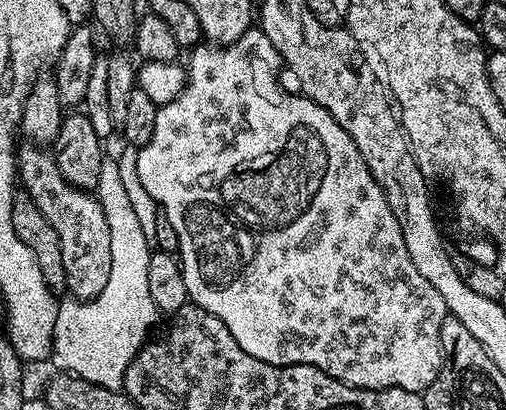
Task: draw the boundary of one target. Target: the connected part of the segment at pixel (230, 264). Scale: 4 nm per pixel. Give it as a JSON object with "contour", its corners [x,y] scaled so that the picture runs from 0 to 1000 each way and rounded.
{"contour":[[[492,71],[453,112],[399,107],[379,115],[372,132],[362,224],[354,224],[346,244],[310,261],[306,322],[298,322],[298,341],[269,368],[269,400],[277,446],[310,493],[324,539],[334,539],[358,598],[354,637],[362,683],[370,683],[374,737],[417,761],[417,771],[433,771],[433,780],[449,790],[449,810],[464,820],[472,849],[504,868],[504,878],[545,893],[621,893],[678,937],[719,951],[796,946],[840,954],[868,917],[875,880],[872,802],[883,773],[875,722],[860,712],[858,698],[822,659],[812,624],[804,624],[804,595],[796,595],[789,537],[781,537],[765,478],[757,478],[709,361],[702,361],[702,341],[694,341],[694,332],[686,332],[686,322],[678,322],[678,312],[670,312],[666,295],[630,254],[593,224],[577,229],[555,212],[547,193],[547,122],[516,71]]]}

